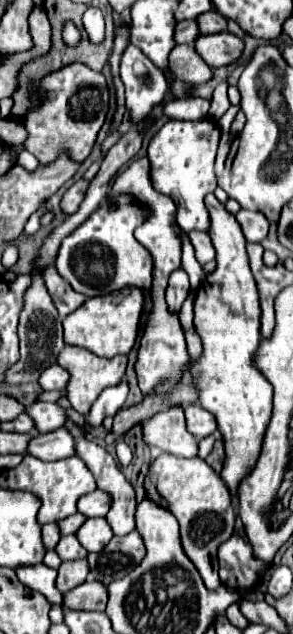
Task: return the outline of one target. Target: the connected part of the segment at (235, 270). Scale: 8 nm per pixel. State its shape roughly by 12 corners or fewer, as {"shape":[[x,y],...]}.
{"shape":[[213,193],[217,267],[195,297],[191,383],[225,439],[221,479],[253,469],[269,381],[253,367],[257,287],[237,219]]}

